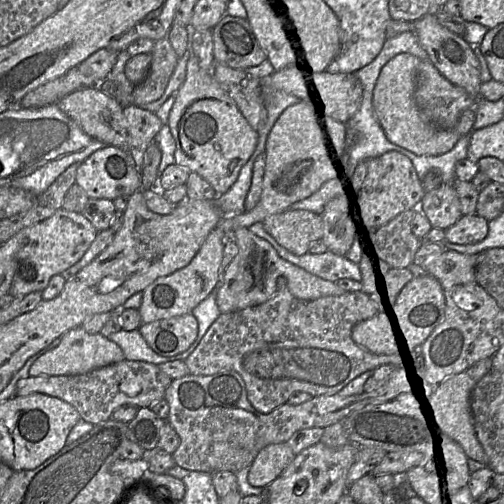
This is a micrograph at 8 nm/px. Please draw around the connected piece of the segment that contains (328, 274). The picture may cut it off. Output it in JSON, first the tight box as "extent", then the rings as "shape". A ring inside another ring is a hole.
{"extent":[249,223,360,282],"shape":[[[256,223],[249,230],[251,233],[269,241],[281,258],[320,278],[331,282],[337,282],[343,278],[350,278],[356,282],[360,281],[360,272],[357,264],[344,256],[338,256],[331,251],[319,255],[295,255],[279,245],[264,229],[263,224]]]}

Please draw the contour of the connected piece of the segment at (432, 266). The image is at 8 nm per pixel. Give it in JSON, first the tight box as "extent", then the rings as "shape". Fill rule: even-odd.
{"extent":[422,249,477,291],"shape":[[[448,249],[439,255],[429,255],[422,266],[446,291],[457,285],[476,282],[476,263],[477,254],[463,254]]]}

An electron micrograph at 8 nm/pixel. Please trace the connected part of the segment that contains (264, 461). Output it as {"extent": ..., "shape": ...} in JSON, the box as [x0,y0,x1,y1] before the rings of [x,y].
{"extent":[248,443,295,488],"shape":[[[286,443],[264,447],[249,466],[248,482],[253,487],[266,488],[285,471],[295,456]]]}

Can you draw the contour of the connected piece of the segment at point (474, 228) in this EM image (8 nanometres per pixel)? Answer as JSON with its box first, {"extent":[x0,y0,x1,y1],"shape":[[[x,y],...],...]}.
{"extent":[445,214,488,245],"shape":[[[477,214],[462,215],[457,223],[445,230],[445,241],[463,245],[480,242],[488,235],[488,222]]]}

